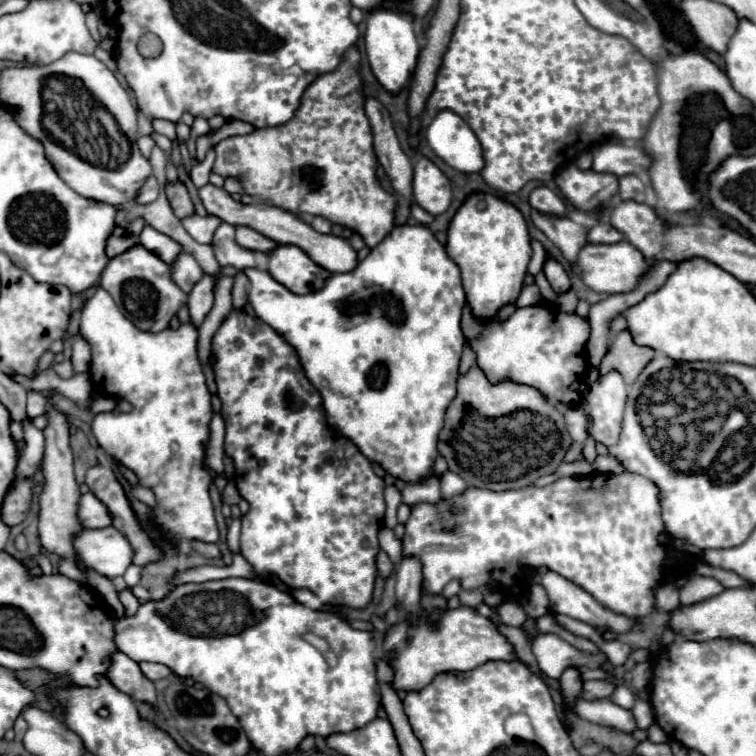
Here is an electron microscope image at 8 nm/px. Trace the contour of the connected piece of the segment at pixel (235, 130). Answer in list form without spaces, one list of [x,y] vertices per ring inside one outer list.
[[[226,121],[224,127],[220,127],[218,133],[208,137],[208,139],[216,139],[216,143],[218,143],[218,141],[226,139],[228,135],[246,135],[246,133],[252,133],[252,131],[254,131],[254,127],[250,123],[244,123],[244,121]]]

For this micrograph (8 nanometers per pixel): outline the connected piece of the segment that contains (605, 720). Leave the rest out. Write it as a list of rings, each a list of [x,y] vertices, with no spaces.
[[[578,699],[578,703],[574,705],[574,713],[582,719],[612,727],[622,733],[634,733],[638,729],[632,711],[614,705],[610,699],[598,699],[598,701]]]

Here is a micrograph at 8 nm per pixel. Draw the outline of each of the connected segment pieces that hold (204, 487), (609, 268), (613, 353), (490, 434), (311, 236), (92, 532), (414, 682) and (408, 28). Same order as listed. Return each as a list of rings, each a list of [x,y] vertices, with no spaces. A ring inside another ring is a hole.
[[[98,287],[82,307],[80,333],[84,333],[84,339],[92,349],[90,377],[96,389],[100,389],[104,395],[126,399],[134,407],[130,413],[116,413],[112,417],[100,415],[98,423],[92,423],[92,435],[108,455],[138,475],[140,485],[150,487],[156,493],[158,507],[154,509],[154,521],[166,531],[162,533],[164,541],[200,539],[206,543],[216,543],[220,533],[208,491],[212,477],[204,467],[212,407],[202,365],[196,355],[198,331],[192,327],[192,323],[180,325],[178,329],[164,329],[160,333],[140,331],[120,313],[112,297],[102,287]]]
[[[620,241],[614,245],[588,243],[580,251],[578,261],[572,267],[590,289],[594,289],[598,293],[616,295],[616,293],[628,293],[628,291],[636,289],[640,277],[648,271],[648,265],[650,265],[648,259],[634,245],[628,245],[628,241]]]
[[[620,331],[612,337],[610,351],[606,353],[606,357],[598,367],[598,379],[604,377],[604,373],[616,369],[624,377],[626,385],[632,385],[632,381],[636,381],[636,377],[652,361],[652,357],[654,351],[650,347],[636,345],[628,331]]]
[[[474,365],[458,379],[458,393],[452,399],[438,451],[446,457],[448,469],[472,487],[490,491],[522,489],[536,479],[556,473],[564,453],[572,447],[564,415],[538,389],[500,381],[490,385],[486,375]],[[512,409],[516,409],[512,413]]]
[[[208,183],[202,189],[198,189],[198,195],[206,207],[208,213],[220,217],[222,221],[230,223],[230,225],[246,225],[256,229],[258,233],[270,237],[272,241],[280,243],[280,245],[296,245],[300,249],[304,249],[320,267],[328,269],[330,273],[344,273],[344,271],[352,271],[356,267],[356,251],[350,247],[350,243],[346,239],[340,239],[336,235],[322,235],[316,233],[308,223],[300,221],[294,213],[288,213],[286,209],[276,209],[276,205],[268,205],[268,201],[258,201],[252,205],[244,205],[244,203],[236,203],[224,189]]]
[[[116,527],[104,529],[84,529],[74,547],[82,563],[106,577],[124,575],[132,565],[132,545]]]
[[[458,607],[454,611],[446,611],[436,631],[428,621],[416,629],[410,629],[406,619],[390,629],[384,641],[384,649],[396,649],[398,657],[390,661],[390,665],[394,665],[396,671],[394,689],[406,689],[406,691],[426,687],[434,679],[434,675],[442,671],[470,671],[486,661],[514,659],[512,645],[506,643],[506,639],[498,633],[496,625],[490,619],[476,615],[472,607]]]
[[[376,9],[376,11],[368,13],[366,21],[368,21],[368,27],[366,27],[364,41],[366,41],[366,55],[368,55],[368,63],[372,67],[372,73],[386,91],[396,95],[414,77],[414,69],[416,69],[416,61],[418,61],[418,53],[420,53],[416,35],[412,29],[412,15],[396,13],[396,11],[388,11],[388,9]]]

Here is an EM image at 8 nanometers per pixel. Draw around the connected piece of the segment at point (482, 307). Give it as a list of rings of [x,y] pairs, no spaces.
[[[472,193],[450,221],[446,253],[462,271],[466,301],[474,317],[494,317],[502,305],[518,299],[528,273],[532,247],[524,215],[492,193]]]

